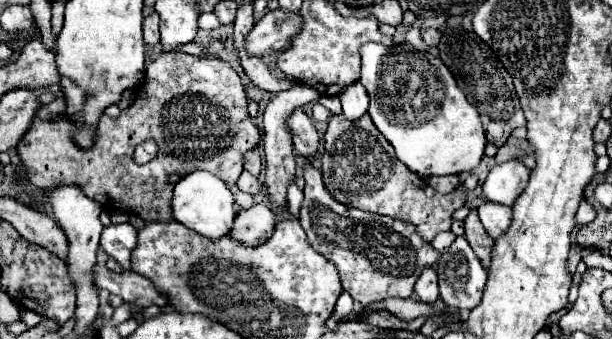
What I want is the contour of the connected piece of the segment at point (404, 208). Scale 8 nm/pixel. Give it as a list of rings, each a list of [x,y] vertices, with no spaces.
[[[344,115],[332,117],[324,139],[326,151],[322,157],[322,177],[328,191],[338,201],[356,209],[412,223],[424,241],[432,241],[440,231],[448,231],[452,225],[452,213],[466,203],[466,193],[462,189],[456,189],[450,195],[436,193],[422,177],[398,161],[394,147],[374,127],[368,115],[360,121],[348,121]]]

